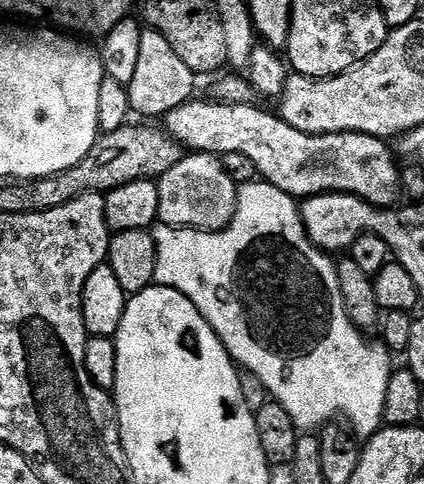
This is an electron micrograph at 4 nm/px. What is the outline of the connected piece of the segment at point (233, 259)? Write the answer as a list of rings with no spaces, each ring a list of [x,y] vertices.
[[[253,182],[239,185],[236,193],[236,212],[232,215],[232,222],[219,232],[201,232],[199,228],[169,228],[160,226],[155,229],[156,249],[158,250],[158,266],[156,267],[155,283],[161,288],[178,290],[206,318],[206,322],[218,334],[224,343],[224,348],[231,354],[233,361],[245,373],[256,376],[256,380],[269,392],[271,399],[290,414],[294,426],[298,430],[319,430],[325,424],[343,417],[350,425],[355,437],[361,442],[367,442],[372,435],[379,432],[384,424],[384,407],[386,406],[386,382],[390,382],[394,371],[393,357],[388,347],[379,342],[367,344],[364,341],[365,333],[346,318],[346,306],[342,306],[342,290],[338,290],[338,274],[336,264],[331,255],[325,254],[313,246],[304,230],[304,223],[300,218],[297,201],[278,190],[273,184],[267,182]]]

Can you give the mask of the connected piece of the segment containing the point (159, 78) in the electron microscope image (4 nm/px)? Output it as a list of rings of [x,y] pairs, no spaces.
[[[145,30],[142,34],[142,43],[140,43],[136,73],[132,81],[126,85],[132,112],[140,116],[163,118],[168,115],[170,110],[187,104],[189,100],[193,99],[195,92],[192,91],[196,88],[196,80],[198,80],[197,73],[192,72],[190,66],[186,66],[186,62],[182,62],[182,58],[178,58],[178,54],[174,54],[174,46],[170,46],[170,42],[166,42],[166,38],[162,38],[162,34]]]

